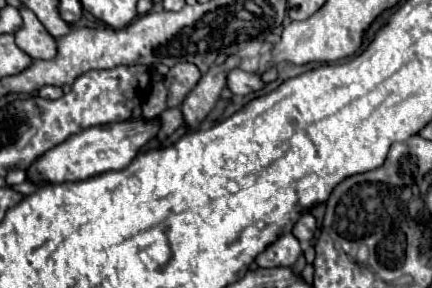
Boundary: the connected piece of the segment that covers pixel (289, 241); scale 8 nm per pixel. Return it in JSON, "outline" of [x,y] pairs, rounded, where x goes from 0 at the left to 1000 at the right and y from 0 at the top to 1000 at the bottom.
{"outline":[[[678,813],[650,819],[637,847],[627,847],[613,875],[595,889],[595,924],[637,931],[637,924],[678,924],[678,910],[697,882],[697,847]]]}

